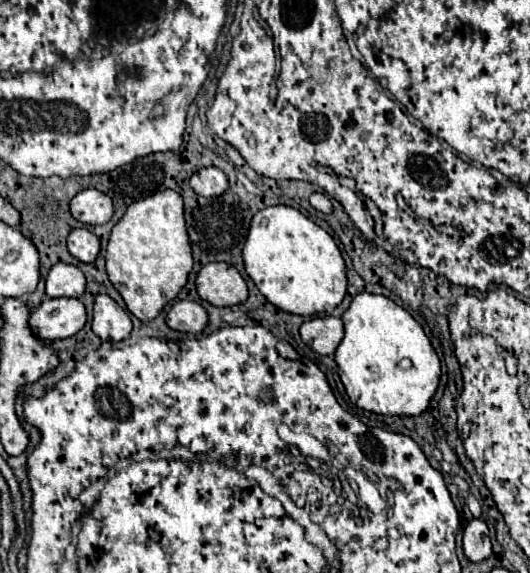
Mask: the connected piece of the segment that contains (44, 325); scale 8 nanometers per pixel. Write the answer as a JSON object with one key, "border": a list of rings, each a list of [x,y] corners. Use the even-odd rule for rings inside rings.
{"border":[[[79,298],[45,300],[39,308],[31,312],[29,318],[33,332],[47,342],[77,334],[85,326],[85,322],[87,310]]]}

